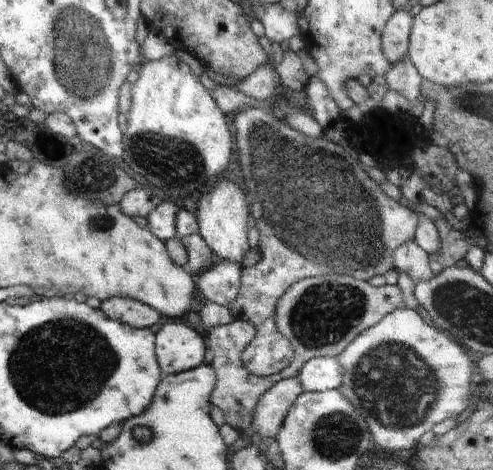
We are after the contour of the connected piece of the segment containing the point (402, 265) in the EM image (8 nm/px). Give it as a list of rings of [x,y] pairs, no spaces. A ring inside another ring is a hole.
[[[415,240],[395,250],[393,266],[398,273],[404,272],[414,284],[429,281],[434,276],[427,252]]]

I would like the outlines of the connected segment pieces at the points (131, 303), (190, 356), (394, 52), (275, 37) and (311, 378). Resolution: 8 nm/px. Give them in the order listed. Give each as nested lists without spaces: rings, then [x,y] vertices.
[[[111,297],[103,300],[99,309],[106,316],[129,324],[135,329],[149,329],[156,324],[162,315],[143,301],[128,297]]]
[[[170,320],[155,334],[155,355],[164,376],[200,366],[204,352],[205,337],[184,323]]]
[[[399,9],[388,19],[381,36],[381,49],[392,65],[404,59],[409,51],[409,36],[413,18],[406,10]]]
[[[280,5],[254,7],[255,18],[265,28],[265,36],[273,43],[281,43],[299,34],[298,16],[285,11]]]
[[[314,357],[297,374],[304,391],[327,391],[342,384],[343,368],[338,357]]]

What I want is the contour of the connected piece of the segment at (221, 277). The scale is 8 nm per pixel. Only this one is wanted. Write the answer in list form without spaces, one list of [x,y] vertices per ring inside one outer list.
[[[227,260],[216,262],[198,278],[198,290],[213,303],[227,306],[239,295],[241,264]]]

